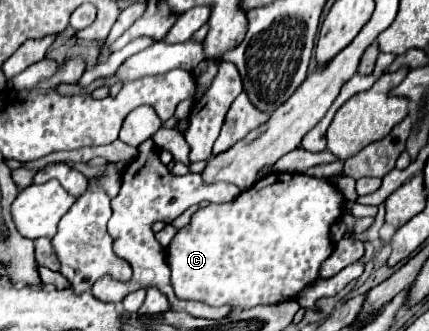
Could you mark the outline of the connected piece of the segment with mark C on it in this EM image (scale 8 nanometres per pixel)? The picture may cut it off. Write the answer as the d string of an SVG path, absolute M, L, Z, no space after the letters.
M272 172L258 180L250 190L240 192L236 200L200 208L186 226L178 228L166 246L166 264L176 296L180 300L204 302L214 308L230 306L232 312L296 298L306 286L316 282L322 262L332 254L330 228L340 222L344 202L342 190L328 178Z

